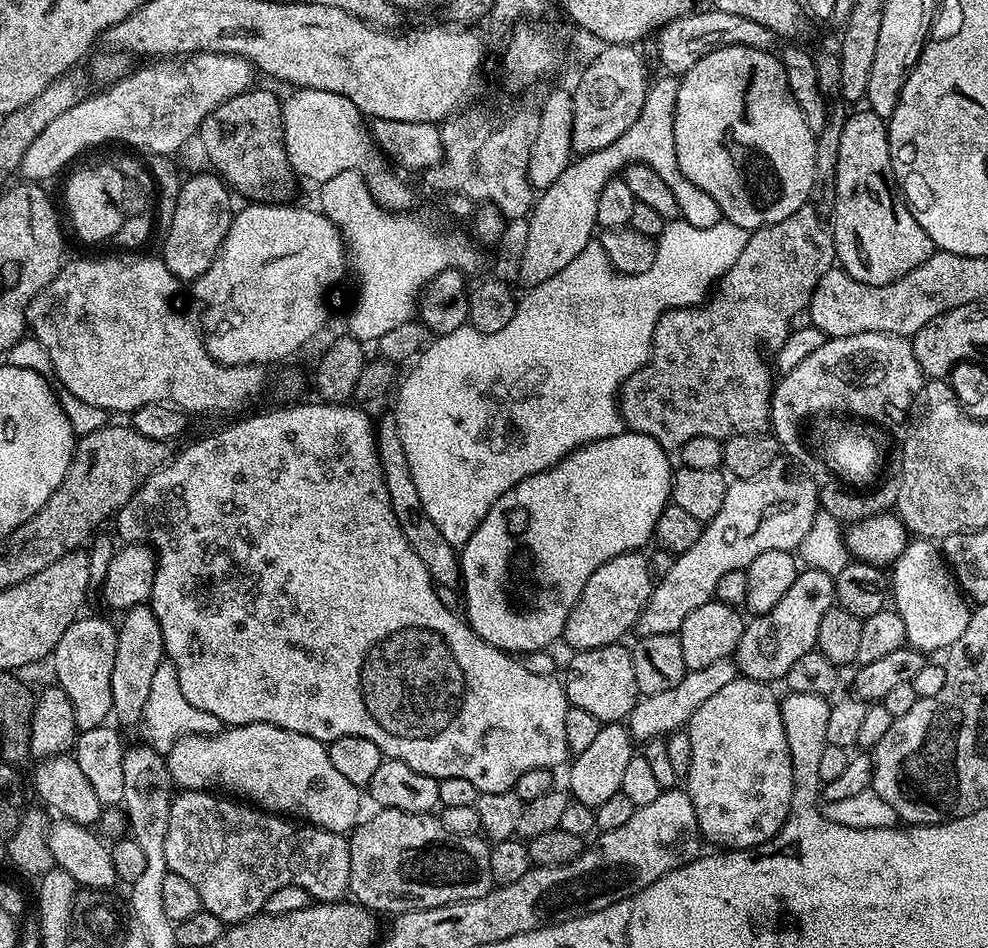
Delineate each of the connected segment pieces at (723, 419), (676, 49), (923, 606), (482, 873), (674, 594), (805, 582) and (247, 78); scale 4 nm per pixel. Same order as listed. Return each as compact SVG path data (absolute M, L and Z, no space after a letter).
M811 203L802 205L797 212L790 214L790 218L782 218L782 222L774 222L765 228L755 229L749 235L746 246L742 246L742 254L738 254L734 266L730 266L730 270L726 270L726 274L720 277L714 291L703 304L698 304L695 308L672 308L670 311L664 312L662 318L658 318L658 322L654 326L652 353L649 354L648 361L644 363L642 370L630 374L628 381L620 387L618 403L625 425L633 432L641 432L644 436L654 438L654 442L658 442L666 450L678 450L686 442L690 442L690 438L699 436L718 438L723 442L738 434L768 432L776 351L780 349L782 342L786 342L789 332L792 331L794 314L807 309L822 274L826 274L826 270L833 268L836 263L836 247L832 241L831 227L826 223L825 217Z
M694 10L688 16L674 18L674 22L659 29L660 36L660 64L665 73L683 74L694 66L706 54L726 46L750 46L751 48L771 49L774 33L766 26L742 18L739 14L726 14L715 10Z
M928 538L913 539L890 568L890 596L896 613L906 622L907 647L921 654L951 648L972 617L969 601L944 561L943 551L932 544Z
M380 808L348 836L351 899L373 914L413 912L482 898L493 888L490 844L479 835L450 834L439 815Z
M773 471L771 474L756 476L753 480L733 479L726 490L726 502L722 502L722 510L714 514L712 520L704 524L702 534L690 550L679 553L670 566L670 574L659 577L655 581L650 598L636 620L634 629L637 637L650 634L679 633L682 622L686 622L690 610L702 606L716 594L718 581L722 574L739 568L748 569L750 562L758 558L758 554L766 554L766 550L786 550L792 552L799 549L802 538L810 531L818 511L818 484L812 480L795 480L792 476L783 476Z
M805 567L797 571L794 586L782 594L778 606L760 616L752 616L745 623L744 633L734 653L739 675L745 680L783 681L790 666L794 666L802 654L815 649L822 614L834 607L835 598L836 581L833 576L817 568Z
M198 52L183 58L168 58L163 62L148 62L145 68L137 67L128 75L109 84L95 96L89 95L76 106L59 114L34 142L30 142L30 150L20 163L19 175L28 182L45 182L51 176L56 176L75 156L83 154L87 148L96 148L99 144L108 144L117 140L120 144L129 144L129 149L141 148L153 157L171 157L172 152L179 153L185 142L197 135L200 124L215 108L222 106L230 98L248 91L253 87L257 69L242 56L231 56L222 52Z

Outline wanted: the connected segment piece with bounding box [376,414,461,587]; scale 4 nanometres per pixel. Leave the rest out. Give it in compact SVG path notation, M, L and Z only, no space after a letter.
M388 414L378 420L376 449L380 455L382 474L386 478L386 494L390 494L390 506L394 506L394 518L398 518L398 526L402 526L402 534L406 534L406 542L414 546L414 554L422 558L422 566L426 566L426 570L432 575L437 585L457 587L461 583L460 557L457 549L442 536L442 531L430 520L430 515L423 509L418 489L414 486L414 478L411 477L410 463L406 460L406 450L402 446L395 415Z

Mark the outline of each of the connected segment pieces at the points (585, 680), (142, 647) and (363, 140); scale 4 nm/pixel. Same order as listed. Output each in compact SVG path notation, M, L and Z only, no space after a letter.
M623 643L598 646L594 650L573 651L572 661L562 675L564 692L571 707L586 710L602 722L624 722L634 710L640 696L634 682L634 658L631 647Z
M139 604L123 613L124 625L119 625L116 633L116 661L114 674L110 674L110 694L112 695L112 716L115 723L137 724L144 719L146 698L150 698L150 682L158 666L165 663L162 626L148 604Z
M313 88L295 89L290 94L281 105L283 134L288 164L297 177L321 184L342 170L354 170L362 174L371 197L385 211L402 214L411 209L413 190L390 168L391 163L374 140L363 113L354 102Z

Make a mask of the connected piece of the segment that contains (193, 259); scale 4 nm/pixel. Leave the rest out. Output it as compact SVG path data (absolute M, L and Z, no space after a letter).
M200 170L192 175L188 181L185 179L181 183L174 222L171 223L168 236L162 240L164 265L181 282L194 282L206 274L206 270L210 270L214 258L220 253L234 215L233 193L219 175L208 170Z

